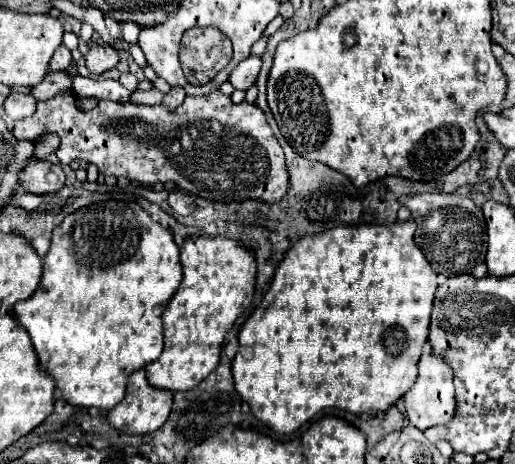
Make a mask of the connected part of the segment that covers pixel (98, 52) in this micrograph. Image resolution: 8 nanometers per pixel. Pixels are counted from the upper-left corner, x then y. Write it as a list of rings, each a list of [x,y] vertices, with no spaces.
[[[94,45],[86,53],[86,69],[94,75],[116,67],[120,63],[120,51],[114,45]]]

